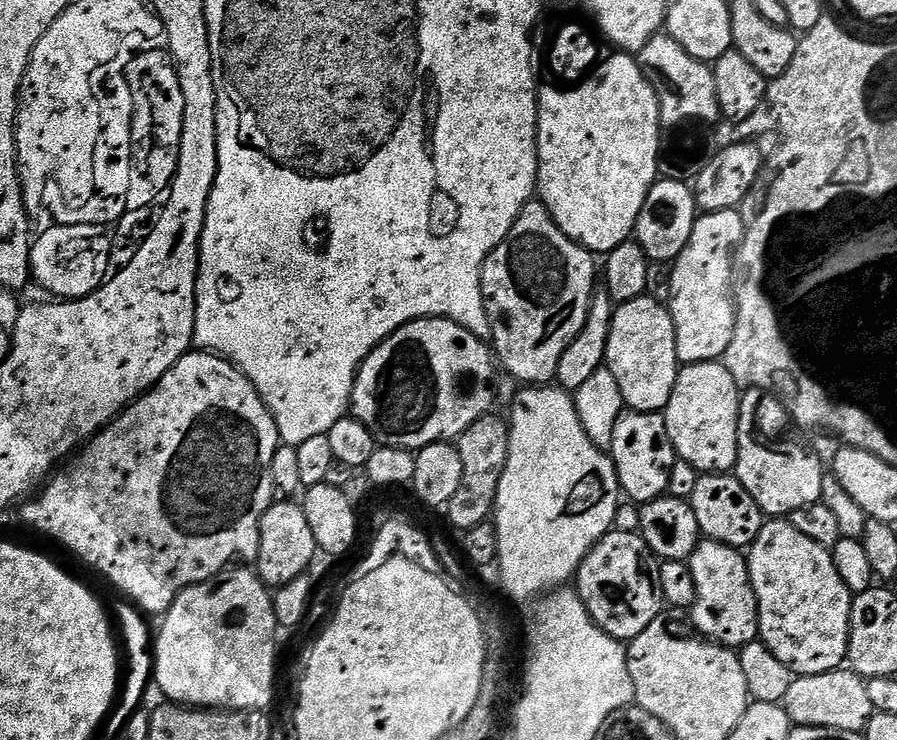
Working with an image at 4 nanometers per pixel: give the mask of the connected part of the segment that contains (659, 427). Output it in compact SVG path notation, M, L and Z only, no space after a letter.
M625 411L616 420L610 455L620 479L620 491L629 501L643 506L669 491L676 471L677 454L666 434L666 422L658 412Z

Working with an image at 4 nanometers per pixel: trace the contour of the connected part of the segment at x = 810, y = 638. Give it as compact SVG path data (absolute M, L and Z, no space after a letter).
M772 518L747 549L746 559L760 608L762 643L796 676L837 671L848 658L854 593L842 582L831 551L806 538L787 519Z

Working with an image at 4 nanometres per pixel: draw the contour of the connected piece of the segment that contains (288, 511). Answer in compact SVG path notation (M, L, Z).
M296 502L272 503L260 523L258 554L254 568L256 575L269 589L275 590L294 582L294 578L305 575L315 556L318 556L318 549L314 542L314 533L310 530L310 522L306 522L303 507Z

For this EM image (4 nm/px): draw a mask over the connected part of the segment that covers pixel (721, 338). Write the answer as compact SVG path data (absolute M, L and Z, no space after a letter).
M725 210L722 212L706 212L703 213L697 219L694 230L690 234L690 242L682 250L682 254L677 256L674 263L671 265L672 268L672 281L668 284L668 300L666 299L666 307L670 315L672 315L672 321L674 322L674 330L676 331L676 349L678 350L678 358L680 359L681 365L685 364L701 364L707 360L719 361L720 356L729 351L732 346L732 339L734 338L734 330L736 329L736 312L737 312L737 301L734 299L734 284L732 288L732 264L734 268L734 257L737 255L738 249L744 243L744 223L740 217L739 211L736 210Z

